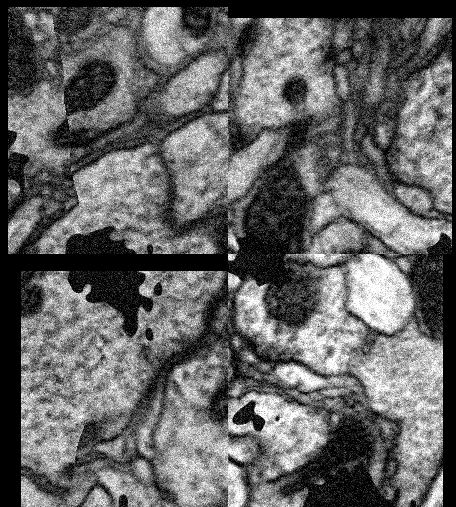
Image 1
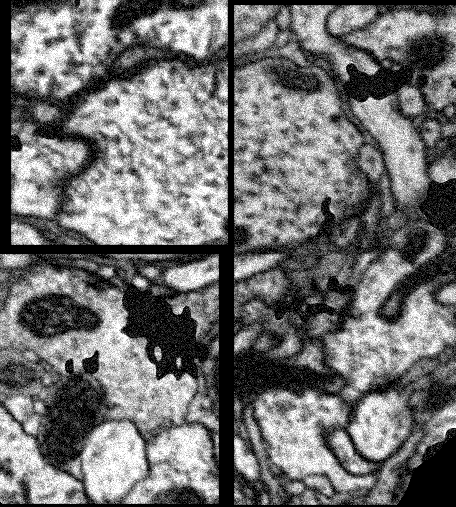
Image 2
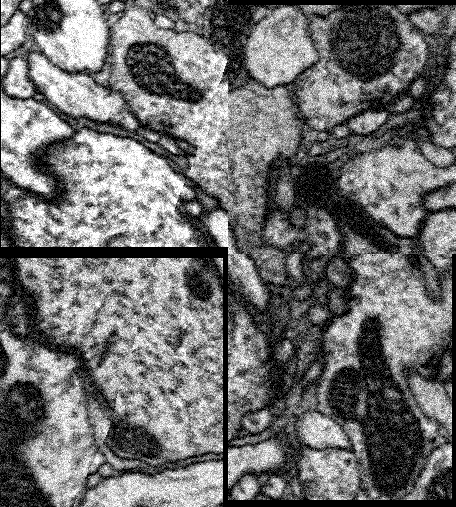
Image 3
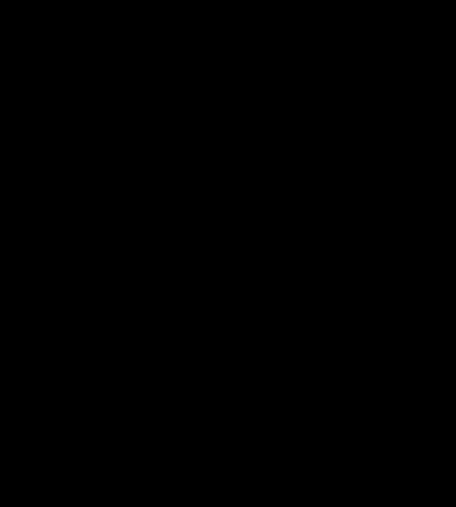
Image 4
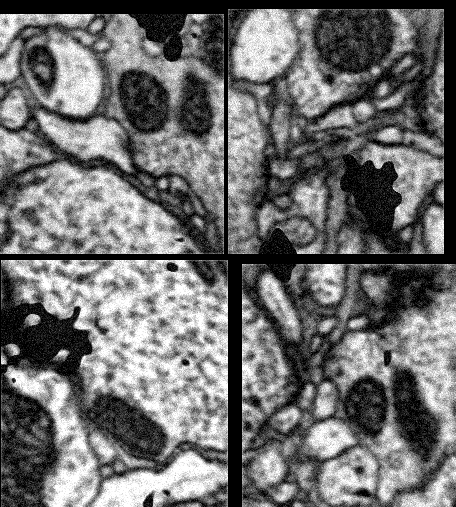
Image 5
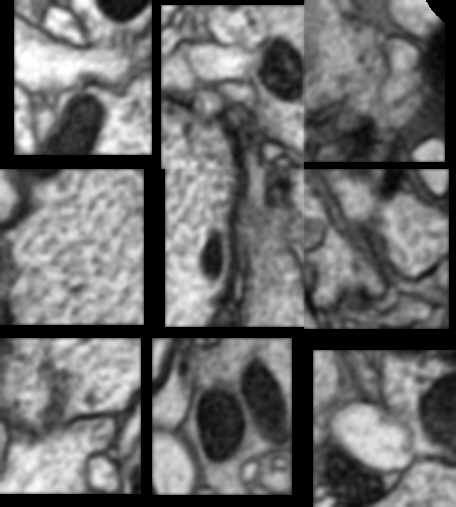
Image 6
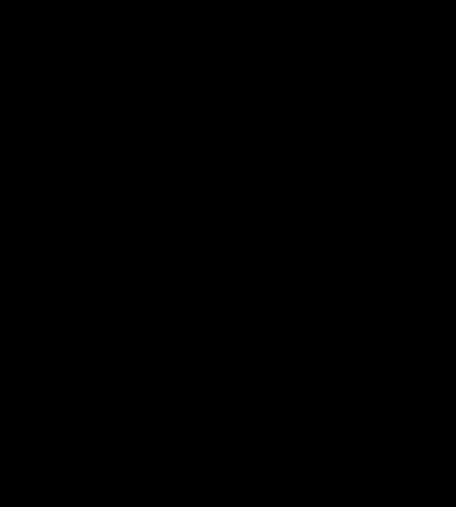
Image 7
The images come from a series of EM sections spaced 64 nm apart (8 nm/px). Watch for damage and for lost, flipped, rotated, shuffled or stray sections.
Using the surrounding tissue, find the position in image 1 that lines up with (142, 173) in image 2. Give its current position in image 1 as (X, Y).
(127, 232)

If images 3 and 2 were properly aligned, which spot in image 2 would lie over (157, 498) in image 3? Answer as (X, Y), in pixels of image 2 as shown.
(341, 49)

